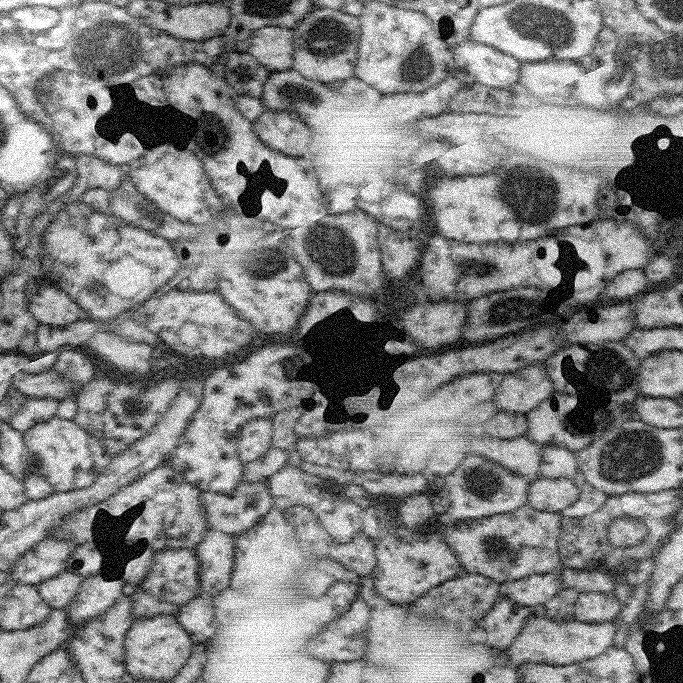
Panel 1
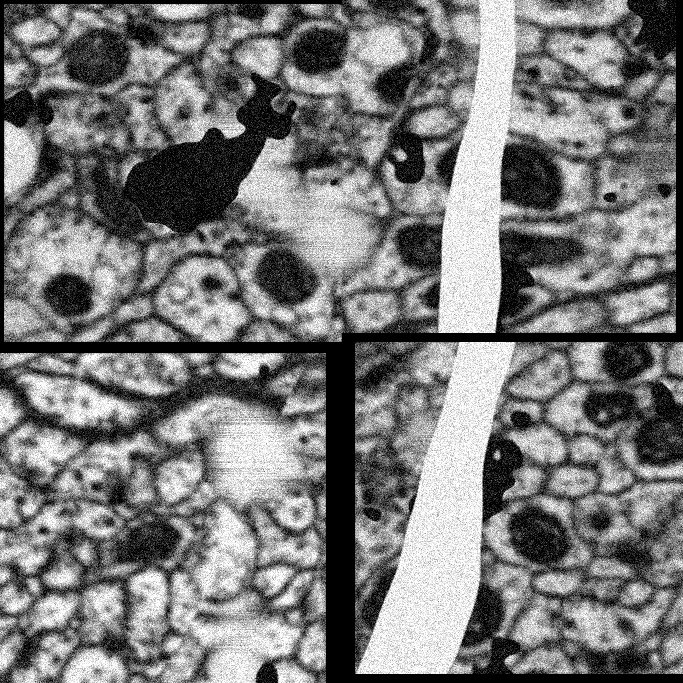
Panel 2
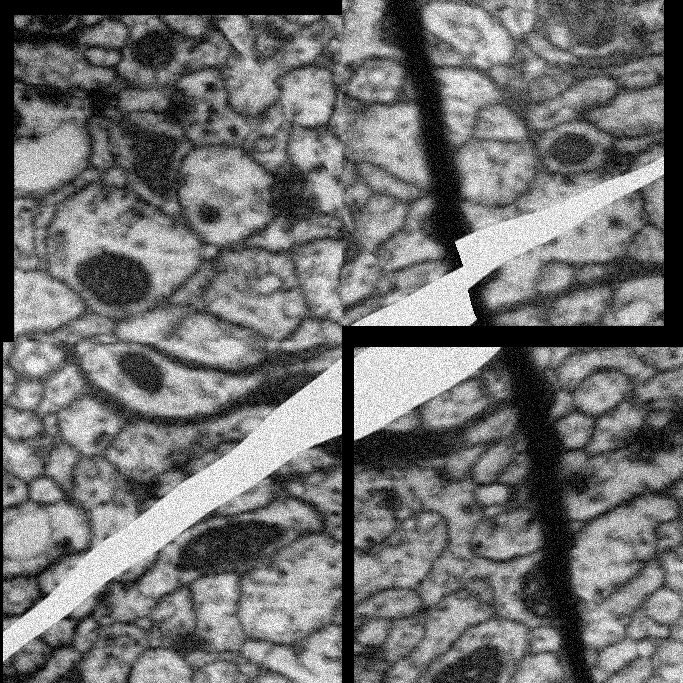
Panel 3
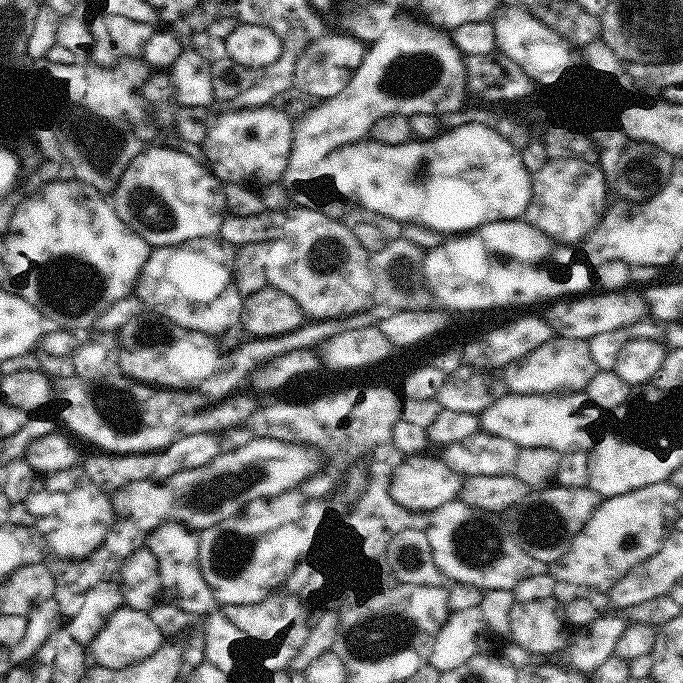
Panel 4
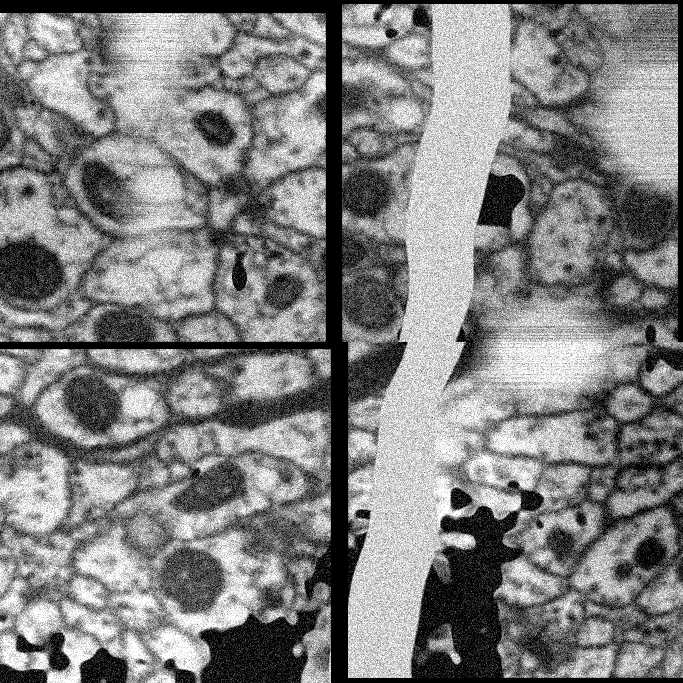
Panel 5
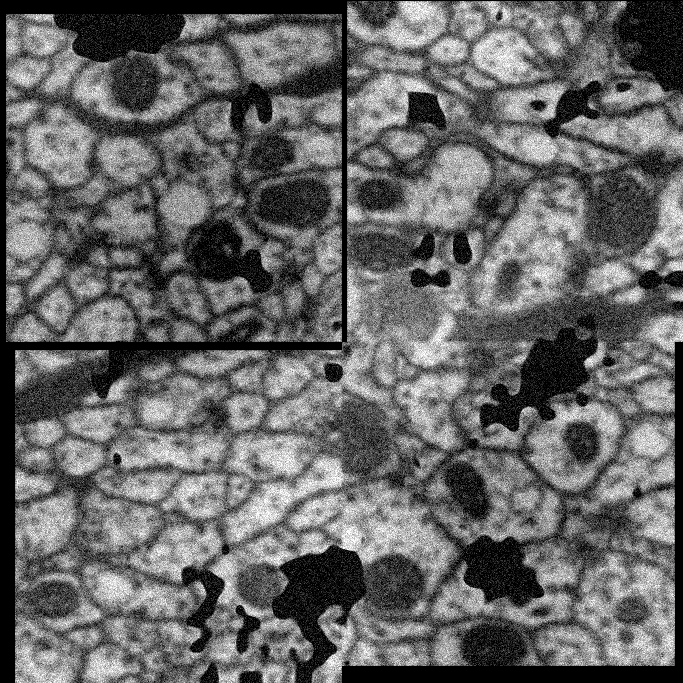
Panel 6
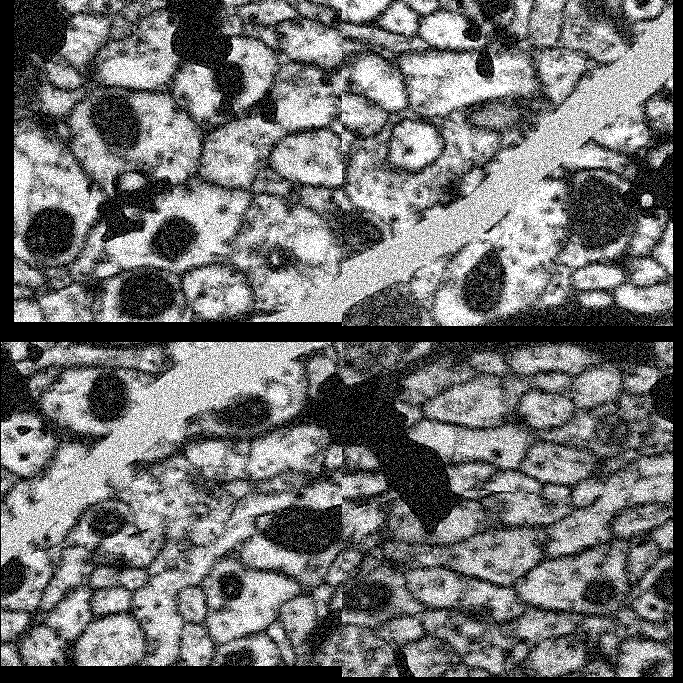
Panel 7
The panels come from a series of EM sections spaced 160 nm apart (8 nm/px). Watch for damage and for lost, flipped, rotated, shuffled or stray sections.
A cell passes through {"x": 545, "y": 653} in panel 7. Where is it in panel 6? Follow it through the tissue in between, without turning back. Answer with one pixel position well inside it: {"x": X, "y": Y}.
{"x": 231, "y": 648}

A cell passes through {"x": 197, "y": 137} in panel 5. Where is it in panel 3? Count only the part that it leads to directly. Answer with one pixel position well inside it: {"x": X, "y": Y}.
{"x": 307, "y": 96}

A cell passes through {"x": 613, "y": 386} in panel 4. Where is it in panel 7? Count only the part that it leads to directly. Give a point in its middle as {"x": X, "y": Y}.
{"x": 544, "y": 412}

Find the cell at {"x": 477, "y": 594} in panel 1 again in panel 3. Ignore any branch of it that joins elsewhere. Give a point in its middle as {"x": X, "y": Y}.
{"x": 471, "y": 680}

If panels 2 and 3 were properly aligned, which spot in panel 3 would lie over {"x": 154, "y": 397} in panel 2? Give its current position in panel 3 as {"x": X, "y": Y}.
{"x": 229, "y": 371}

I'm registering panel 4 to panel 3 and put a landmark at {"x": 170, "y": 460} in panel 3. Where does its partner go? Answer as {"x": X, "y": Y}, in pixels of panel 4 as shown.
{"x": 141, "y": 482}

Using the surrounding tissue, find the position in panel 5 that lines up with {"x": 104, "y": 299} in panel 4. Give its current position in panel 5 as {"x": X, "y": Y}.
{"x": 73, "y": 291}

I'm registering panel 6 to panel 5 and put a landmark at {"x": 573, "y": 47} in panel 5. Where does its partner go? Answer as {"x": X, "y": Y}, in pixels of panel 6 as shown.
{"x": 548, "y": 39}

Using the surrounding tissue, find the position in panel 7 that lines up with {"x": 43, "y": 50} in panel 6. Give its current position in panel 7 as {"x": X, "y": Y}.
{"x": 21, "y": 357}

